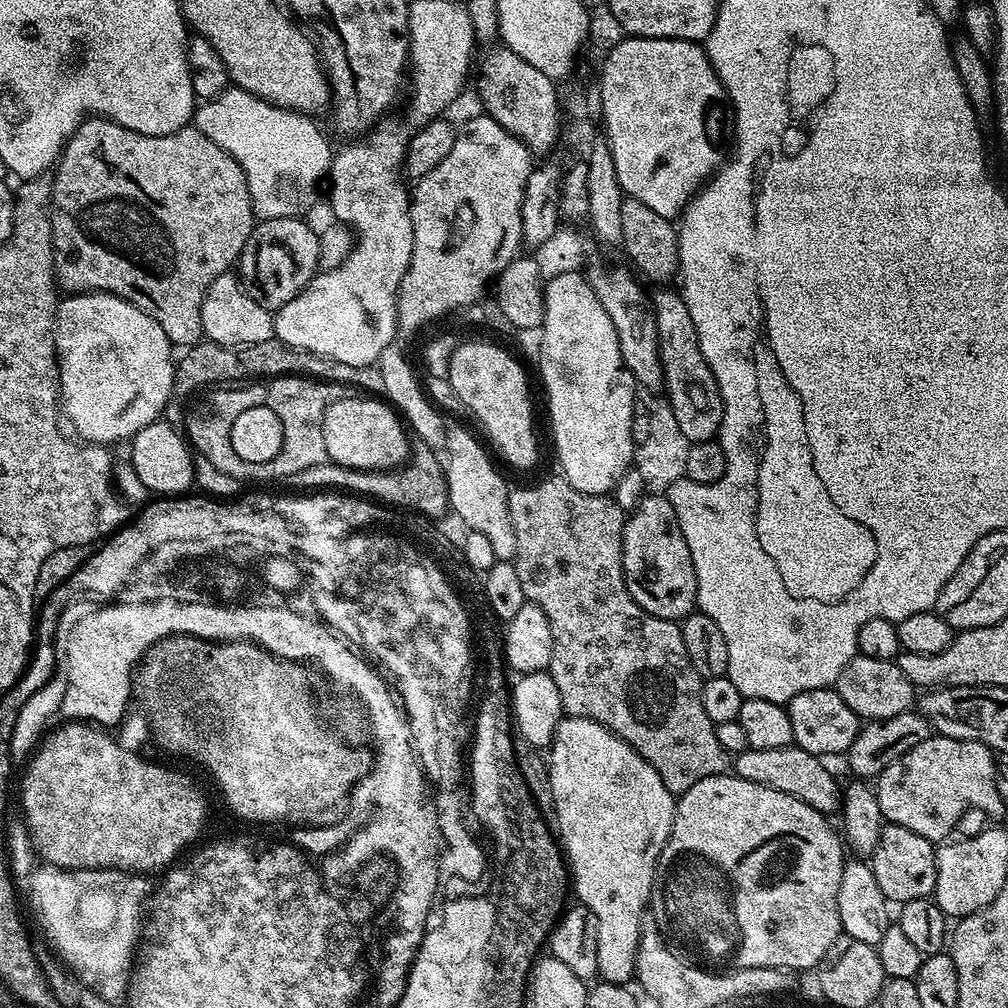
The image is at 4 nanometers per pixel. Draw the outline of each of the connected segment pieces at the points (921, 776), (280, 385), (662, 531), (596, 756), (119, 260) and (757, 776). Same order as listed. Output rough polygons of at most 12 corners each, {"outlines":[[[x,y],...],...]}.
{"outlines":[[[930,735],[875,777],[887,823],[947,841],[1006,812],[996,756]],[[275,376],[265,404],[283,424],[269,462],[235,458],[241,481],[290,480],[327,461],[331,385]],[[645,494],[625,519],[630,598],[679,622],[698,582],[667,495]],[[597,720],[546,756],[598,973],[627,985],[676,800]],[[89,118],[52,181],[68,294],[173,346],[254,227],[242,166],[195,126]],[[788,744],[734,756],[746,782],[825,814],[840,788],[825,761]]]}

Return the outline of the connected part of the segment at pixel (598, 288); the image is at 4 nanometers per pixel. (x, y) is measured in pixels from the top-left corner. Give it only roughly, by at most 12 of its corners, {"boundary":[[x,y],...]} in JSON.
{"boundary":[[596,264],[588,285],[618,330],[643,391],[664,371],[649,293],[625,268]]}

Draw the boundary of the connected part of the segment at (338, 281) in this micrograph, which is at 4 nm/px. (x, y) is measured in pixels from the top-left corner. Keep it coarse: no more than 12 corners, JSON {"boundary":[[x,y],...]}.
{"boundary":[[410,132],[332,157],[352,253],[274,312],[275,339],[346,366],[398,336],[414,246]]}

